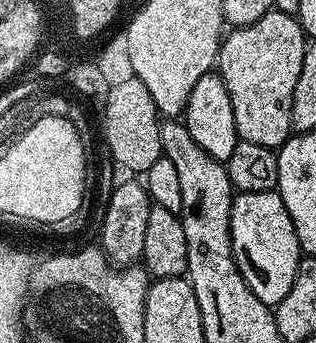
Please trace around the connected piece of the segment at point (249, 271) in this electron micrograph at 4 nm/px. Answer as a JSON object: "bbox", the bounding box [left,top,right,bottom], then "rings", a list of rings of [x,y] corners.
{"bbox":[230,190,300,305],"rings":[[[277,190],[264,193],[235,194],[230,214],[232,253],[248,289],[260,297],[260,301],[276,305],[292,289],[296,277],[300,248],[292,217],[278,196]]]}

